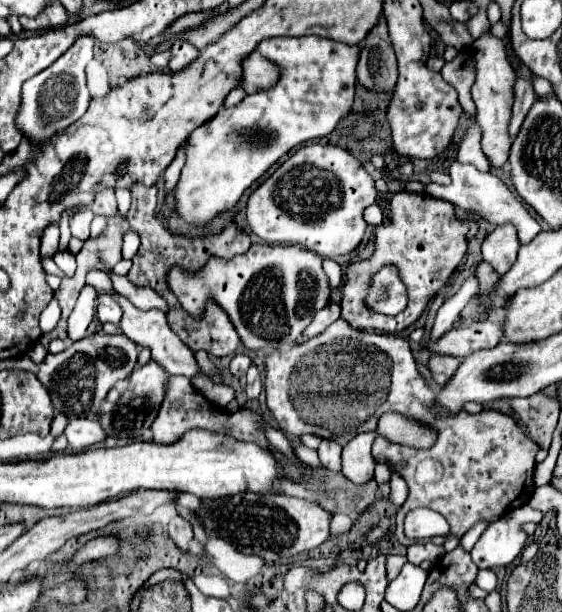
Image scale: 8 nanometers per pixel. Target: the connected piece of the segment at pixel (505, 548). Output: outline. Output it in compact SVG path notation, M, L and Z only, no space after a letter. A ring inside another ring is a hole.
M509 511L483 531L471 551L471 557L479 569L503 567L521 553L525 543L527 533L515 523L515 515Z

